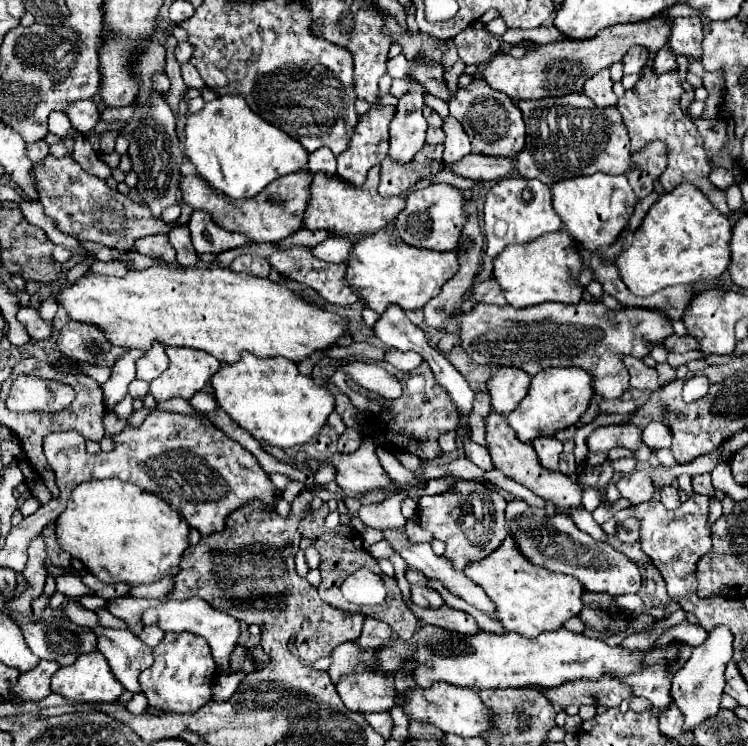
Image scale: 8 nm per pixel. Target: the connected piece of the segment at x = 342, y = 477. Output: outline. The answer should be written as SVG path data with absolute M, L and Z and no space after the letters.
M366 438L354 454L336 454L330 462L338 470L336 484L352 496L372 488L390 486L390 476L374 456L374 442L370 438Z

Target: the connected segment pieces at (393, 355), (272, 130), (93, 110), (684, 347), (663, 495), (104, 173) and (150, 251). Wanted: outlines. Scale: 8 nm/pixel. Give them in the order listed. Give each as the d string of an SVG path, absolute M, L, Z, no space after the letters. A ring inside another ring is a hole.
M388 348L386 350L386 358L384 358L388 364L392 364L394 368L398 370L404 370L404 372L410 372L414 370L416 366L420 366L422 362L422 356L416 354L416 352L400 352L400 350L394 350L394 348Z
M218 96L194 114L188 116L184 128L186 156L196 166L198 174L216 190L230 198L254 198L272 180L306 170L308 152L290 136L284 136L276 126L256 116L242 96Z
M76 100L64 112L70 118L72 128L82 134L88 134L100 120L100 110L94 100Z
M670 336L670 338L666 338L664 340L664 348L666 350L674 350L674 352L680 352L680 354L684 354L684 352L688 352L688 350L700 350L700 344L696 344L696 340L690 340L692 336Z
M664 486L662 492L660 492L660 502L668 508L668 510L676 510L682 502L680 502L680 496L678 496L678 490L674 486Z
M78 132L74 136L72 158L82 166L82 170L86 170L92 176L98 176L102 180L108 180L112 176L112 170L96 156L96 152L90 146L90 142L82 134L78 134Z
M154 234L148 238L140 238L134 242L134 250L140 254L146 254L150 258L156 258L160 262L166 262L166 264L176 262L176 250L168 242L166 234Z

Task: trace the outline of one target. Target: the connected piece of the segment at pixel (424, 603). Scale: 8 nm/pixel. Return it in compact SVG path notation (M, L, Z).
M414 584L414 586L410 586L410 592L412 592L412 602L422 606L422 608L440 608L440 606L444 606L442 596L436 590L432 590L430 586Z

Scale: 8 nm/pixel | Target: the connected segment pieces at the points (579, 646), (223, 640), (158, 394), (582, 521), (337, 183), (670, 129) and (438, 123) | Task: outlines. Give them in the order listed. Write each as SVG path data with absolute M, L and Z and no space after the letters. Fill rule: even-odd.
M422 626L410 640L394 640L388 648L378 648L376 652L360 652L354 642L340 644L330 652L330 668L326 670L332 684L336 686L342 676L360 674L360 672L380 672L388 678L396 678L406 660L414 662L412 678L416 686L430 688L434 682L446 682L460 688L556 688L564 682L576 680L598 680L600 674L610 672L632 686L634 696L644 696L652 702L652 706L664 710L670 706L670 676L666 664L644 664L644 654L640 650L626 648L610 648L602 640L586 638L584 634L574 634L570 630L558 628L556 632L542 632L534 640L528 640L516 632L504 634L488 634L476 632L474 636L448 632L436 626Z
M188 598L180 604L164 604L164 606L158 606L158 608L150 608L142 614L142 624L144 626L152 626L152 624L160 626L166 632L184 632L186 630L186 632L204 636L206 642L212 648L212 656L214 656L220 670L228 670L230 654L238 646L238 638L240 638L240 620L232 618L226 612L210 608L210 604L206 604L200 598Z
M166 348L170 358L168 370L150 382L150 392L158 402L170 398L190 400L220 370L220 362L208 352L192 348Z
M580 508L580 510L570 510L570 512L566 512L566 516L570 516L570 518L574 520L574 524L576 524L582 532L592 534L594 540L598 540L598 542L608 542L608 536L606 536L604 530L596 524L596 520L592 518L592 514L590 514L588 510L584 510L584 508Z
M380 166L368 172L368 180L362 186L352 186L338 176L328 176L324 172L314 174L310 192L312 200L304 214L304 228L308 230L328 230L336 236L354 236L354 234L372 234L386 228L402 210L404 200L396 198L380 198L378 194L380 182Z
M646 70L646 72L648 74L642 76L638 80L638 84L632 90L626 90L626 94L618 100L618 110L622 114L622 122L632 140L632 154L642 150L646 144L650 144L654 140L666 142L670 162L668 162L666 172L660 178L662 188L668 192L668 190L674 190L682 182L694 184L716 204L718 210L728 214L730 208L726 204L726 194L722 190L718 190L716 186L712 186L708 180L712 166L706 160L704 142L702 142L702 136L698 134L698 126L692 120L688 120L688 116L680 108L680 96L682 96L684 88L680 84L678 70L664 72L660 76L654 70Z
M424 108L424 118L428 120L428 132L426 142L428 144L442 144L444 142L444 130L442 130L442 118L432 108Z

